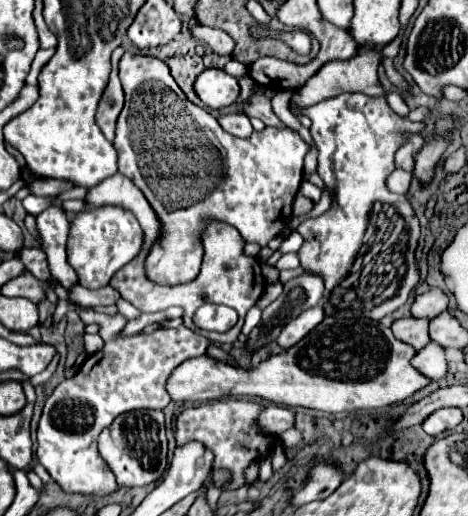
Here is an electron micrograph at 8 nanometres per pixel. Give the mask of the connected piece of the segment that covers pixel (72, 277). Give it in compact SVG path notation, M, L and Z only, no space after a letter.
M60 206L46 208L36 217L36 225L42 250L44 250L50 274L66 288L70 290L74 284L78 284L76 270L66 260L66 240L68 240L68 218Z

